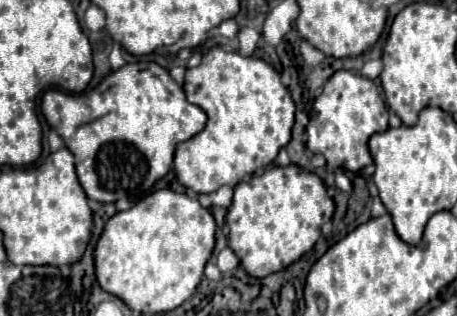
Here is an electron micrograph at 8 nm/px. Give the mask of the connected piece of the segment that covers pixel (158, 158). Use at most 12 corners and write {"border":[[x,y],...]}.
{"border":[[158,63],[40,109],[86,197],[130,203],[204,111]]}

